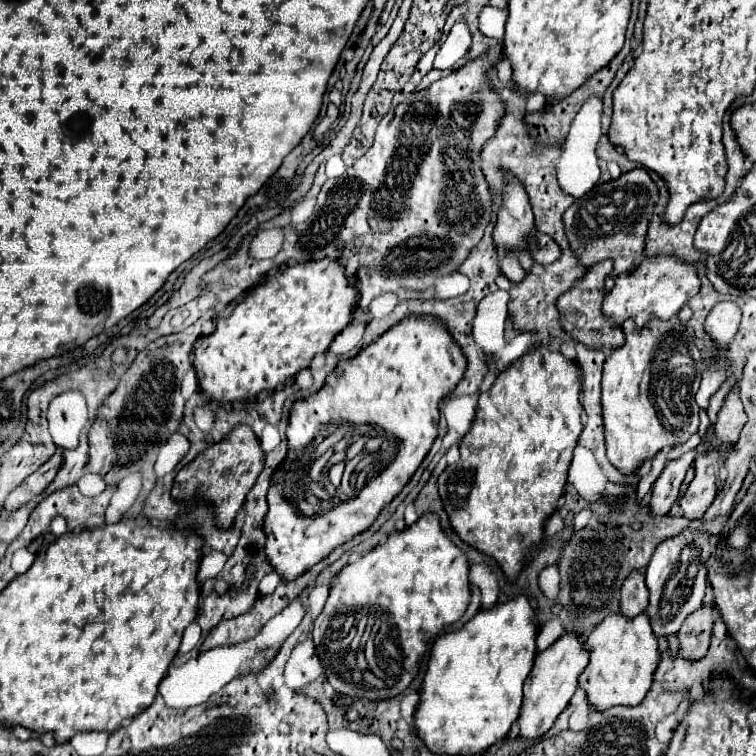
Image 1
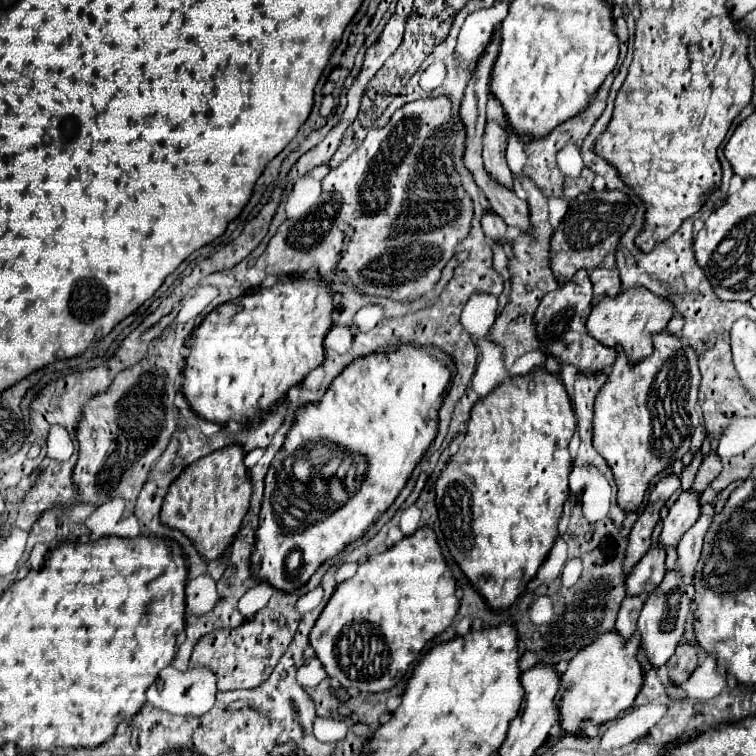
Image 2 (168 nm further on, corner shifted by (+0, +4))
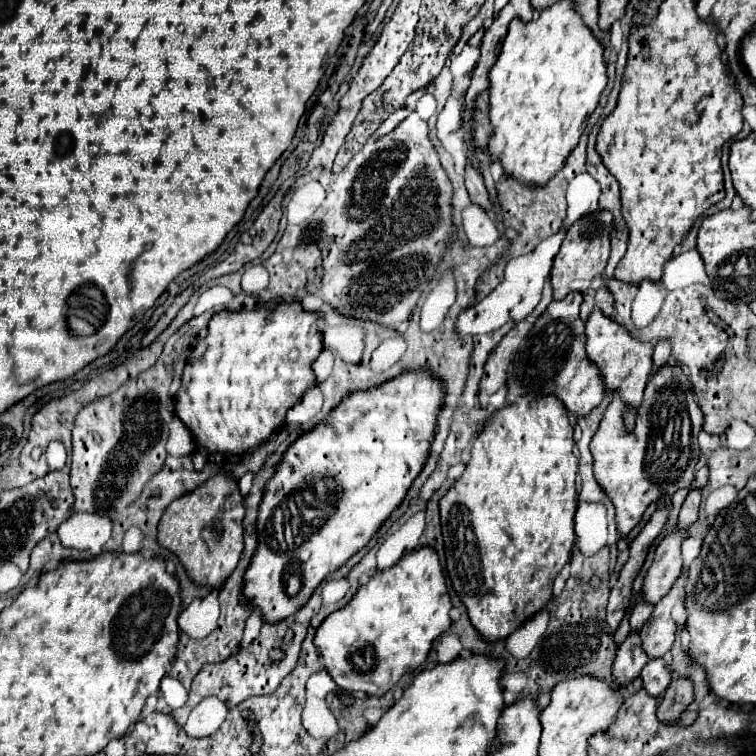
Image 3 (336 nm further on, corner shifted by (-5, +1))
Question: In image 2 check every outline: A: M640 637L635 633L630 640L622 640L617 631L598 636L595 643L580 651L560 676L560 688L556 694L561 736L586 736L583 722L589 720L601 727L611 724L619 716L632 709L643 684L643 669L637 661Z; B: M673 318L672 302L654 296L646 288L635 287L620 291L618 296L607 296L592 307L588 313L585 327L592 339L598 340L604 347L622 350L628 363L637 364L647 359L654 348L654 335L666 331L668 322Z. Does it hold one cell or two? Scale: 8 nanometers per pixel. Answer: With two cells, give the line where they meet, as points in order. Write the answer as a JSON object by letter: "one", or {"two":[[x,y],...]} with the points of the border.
{"A":"one","B":"one"}

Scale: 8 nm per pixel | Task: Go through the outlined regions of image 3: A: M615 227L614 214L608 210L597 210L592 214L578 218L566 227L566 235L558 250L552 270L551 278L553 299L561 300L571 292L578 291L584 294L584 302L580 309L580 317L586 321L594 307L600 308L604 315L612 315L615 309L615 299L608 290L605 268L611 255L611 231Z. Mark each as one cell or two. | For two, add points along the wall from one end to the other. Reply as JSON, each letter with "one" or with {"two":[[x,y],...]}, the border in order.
{"A":"one"}

